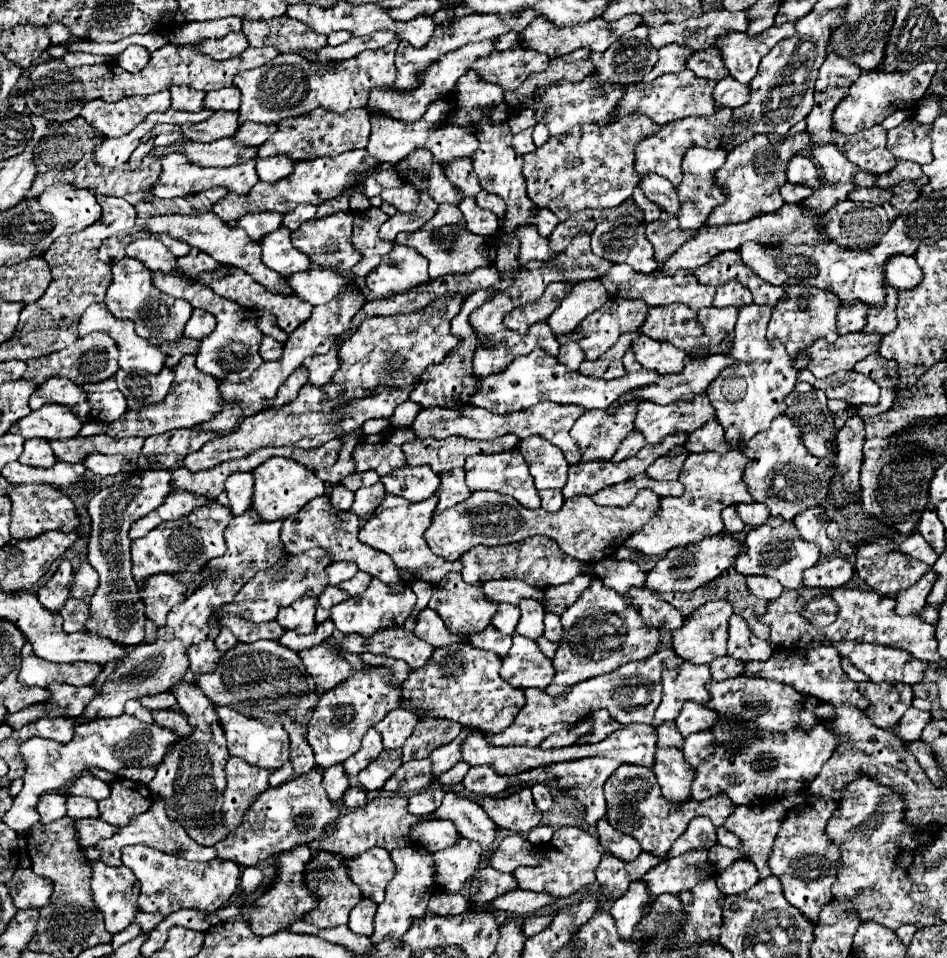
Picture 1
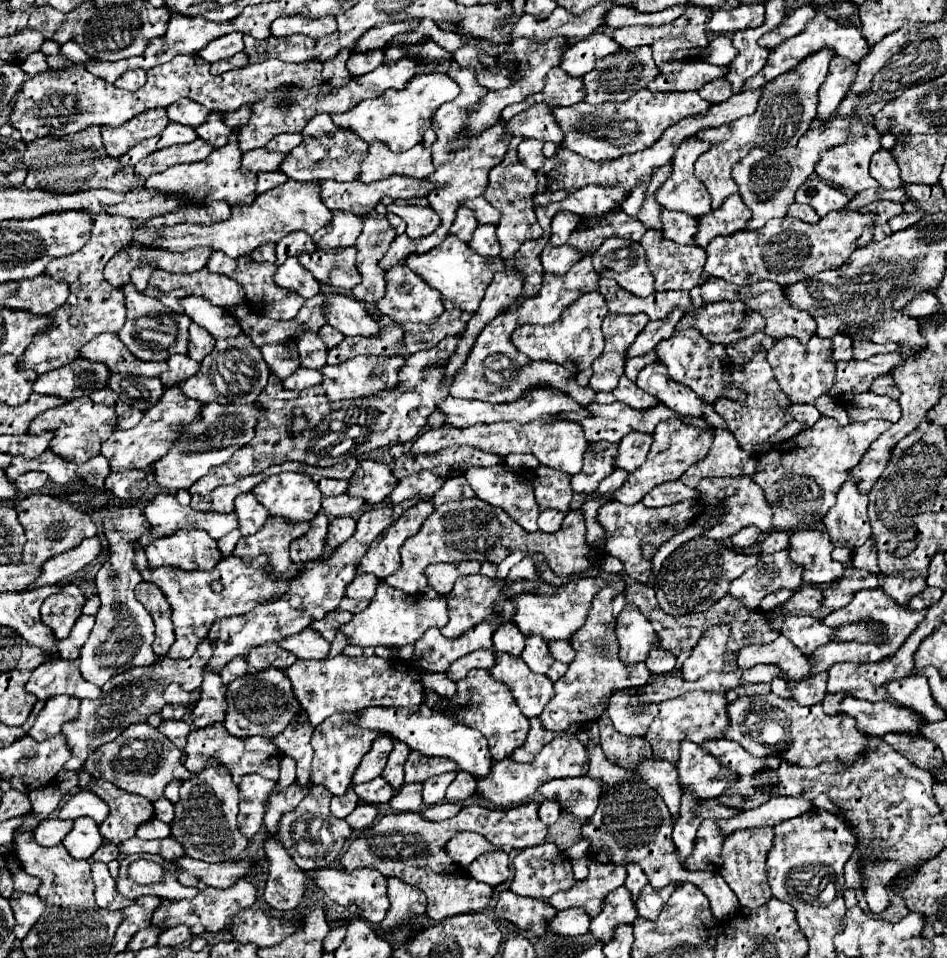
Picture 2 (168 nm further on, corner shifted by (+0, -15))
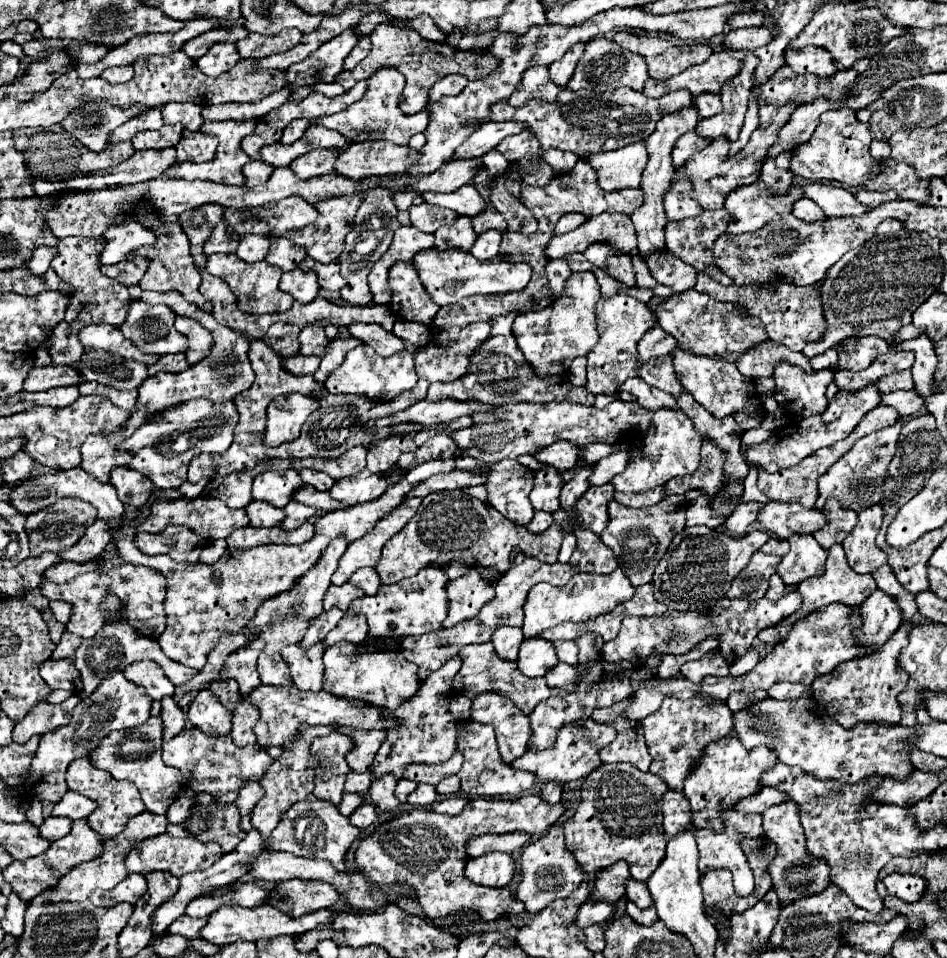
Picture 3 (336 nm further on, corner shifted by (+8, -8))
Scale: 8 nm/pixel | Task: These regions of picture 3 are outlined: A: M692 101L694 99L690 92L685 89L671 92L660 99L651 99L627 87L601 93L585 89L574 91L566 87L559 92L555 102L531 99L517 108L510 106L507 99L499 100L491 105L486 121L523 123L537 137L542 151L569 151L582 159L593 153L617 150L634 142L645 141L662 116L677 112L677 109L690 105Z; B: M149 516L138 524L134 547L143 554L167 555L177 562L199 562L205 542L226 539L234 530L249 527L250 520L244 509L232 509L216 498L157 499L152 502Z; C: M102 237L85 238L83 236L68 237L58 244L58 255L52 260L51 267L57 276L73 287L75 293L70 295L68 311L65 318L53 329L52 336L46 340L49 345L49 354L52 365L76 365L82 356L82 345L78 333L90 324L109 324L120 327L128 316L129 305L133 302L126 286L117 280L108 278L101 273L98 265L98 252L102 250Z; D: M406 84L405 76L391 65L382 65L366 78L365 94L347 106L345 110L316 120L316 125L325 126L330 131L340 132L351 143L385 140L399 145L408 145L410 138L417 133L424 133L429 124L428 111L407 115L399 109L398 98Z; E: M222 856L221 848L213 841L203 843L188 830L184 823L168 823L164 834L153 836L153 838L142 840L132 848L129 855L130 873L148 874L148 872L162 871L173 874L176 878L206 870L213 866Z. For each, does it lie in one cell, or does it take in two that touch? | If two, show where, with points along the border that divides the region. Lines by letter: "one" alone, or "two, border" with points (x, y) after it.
A: one
B: two, border (138, 532), (158, 533), (169, 524), (174, 524), (176, 526), (186, 526), (205, 541)
C: one
D: one
E: one

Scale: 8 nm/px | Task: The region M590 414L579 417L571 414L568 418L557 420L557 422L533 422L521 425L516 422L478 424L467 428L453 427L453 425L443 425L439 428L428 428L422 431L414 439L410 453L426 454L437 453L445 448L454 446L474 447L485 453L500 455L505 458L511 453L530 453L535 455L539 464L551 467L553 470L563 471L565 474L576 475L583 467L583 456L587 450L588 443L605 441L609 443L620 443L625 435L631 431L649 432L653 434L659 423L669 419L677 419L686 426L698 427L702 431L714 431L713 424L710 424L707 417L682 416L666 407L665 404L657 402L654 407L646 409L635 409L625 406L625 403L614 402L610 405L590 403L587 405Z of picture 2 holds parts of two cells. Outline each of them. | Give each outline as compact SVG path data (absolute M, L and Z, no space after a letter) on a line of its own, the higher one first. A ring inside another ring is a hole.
M592 402L590 405L587 405L586 408L588 408L590 414L584 415L584 417L571 414L568 418L576 423L580 423L581 427L583 427L585 440L588 443L605 441L618 444L621 439L624 439L625 435L629 434L631 431L649 432L653 434L653 431L655 431L655 428L659 423L669 419L677 419L678 422L682 422L686 426L698 427L698 430L714 431L713 424L708 422L706 416L682 416L679 415L677 411L669 409L669 407L666 407L665 404L660 402L654 404L654 407L648 407L646 409L635 409L633 407L625 406L625 403L621 402L614 402L610 405L598 405L597 403Z
M570 418L557 422L533 422L521 425L516 422L478 424L467 428L443 425L439 428L428 428L412 441L410 453L437 453L454 446L474 447L485 453L500 455L505 458L511 453L530 453L535 455L539 464L563 471L565 474L576 475L583 467L583 456L588 447L583 427Z

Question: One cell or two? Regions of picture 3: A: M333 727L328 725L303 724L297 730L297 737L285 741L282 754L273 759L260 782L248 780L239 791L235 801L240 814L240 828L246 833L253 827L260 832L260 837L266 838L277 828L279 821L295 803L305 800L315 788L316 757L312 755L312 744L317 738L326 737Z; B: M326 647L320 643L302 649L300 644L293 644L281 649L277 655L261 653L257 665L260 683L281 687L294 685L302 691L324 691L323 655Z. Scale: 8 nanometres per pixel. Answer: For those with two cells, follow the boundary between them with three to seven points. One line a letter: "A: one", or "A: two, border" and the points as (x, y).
A: two, border (260, 782), (259, 784), (263, 788), (264, 793), (252, 810), (250, 816), (252, 826)
B: two, border (280, 653), (279, 655), (288, 665), (289, 678), (292, 684)

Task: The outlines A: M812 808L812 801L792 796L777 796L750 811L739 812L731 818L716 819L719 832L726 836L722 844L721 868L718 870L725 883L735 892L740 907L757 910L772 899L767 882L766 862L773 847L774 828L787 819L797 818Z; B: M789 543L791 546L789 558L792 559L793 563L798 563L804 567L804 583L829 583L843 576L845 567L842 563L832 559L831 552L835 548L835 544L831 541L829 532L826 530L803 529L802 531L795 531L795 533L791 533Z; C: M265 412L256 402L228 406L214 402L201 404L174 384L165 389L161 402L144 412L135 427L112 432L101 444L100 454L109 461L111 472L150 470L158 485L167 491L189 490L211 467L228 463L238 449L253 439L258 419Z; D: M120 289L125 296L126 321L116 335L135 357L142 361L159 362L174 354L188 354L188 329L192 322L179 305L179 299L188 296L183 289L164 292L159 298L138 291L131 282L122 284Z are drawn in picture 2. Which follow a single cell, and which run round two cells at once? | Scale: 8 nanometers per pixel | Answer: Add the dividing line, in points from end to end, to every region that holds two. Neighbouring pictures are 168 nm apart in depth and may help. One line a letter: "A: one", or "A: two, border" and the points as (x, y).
A: two, border (773, 828), (769, 825), (738, 828), (726, 836)
B: one
C: two, border (204, 404), (200, 410), (200, 420), (194, 422), (150, 469)
D: two, border (157, 298), (172, 310), (183, 312)

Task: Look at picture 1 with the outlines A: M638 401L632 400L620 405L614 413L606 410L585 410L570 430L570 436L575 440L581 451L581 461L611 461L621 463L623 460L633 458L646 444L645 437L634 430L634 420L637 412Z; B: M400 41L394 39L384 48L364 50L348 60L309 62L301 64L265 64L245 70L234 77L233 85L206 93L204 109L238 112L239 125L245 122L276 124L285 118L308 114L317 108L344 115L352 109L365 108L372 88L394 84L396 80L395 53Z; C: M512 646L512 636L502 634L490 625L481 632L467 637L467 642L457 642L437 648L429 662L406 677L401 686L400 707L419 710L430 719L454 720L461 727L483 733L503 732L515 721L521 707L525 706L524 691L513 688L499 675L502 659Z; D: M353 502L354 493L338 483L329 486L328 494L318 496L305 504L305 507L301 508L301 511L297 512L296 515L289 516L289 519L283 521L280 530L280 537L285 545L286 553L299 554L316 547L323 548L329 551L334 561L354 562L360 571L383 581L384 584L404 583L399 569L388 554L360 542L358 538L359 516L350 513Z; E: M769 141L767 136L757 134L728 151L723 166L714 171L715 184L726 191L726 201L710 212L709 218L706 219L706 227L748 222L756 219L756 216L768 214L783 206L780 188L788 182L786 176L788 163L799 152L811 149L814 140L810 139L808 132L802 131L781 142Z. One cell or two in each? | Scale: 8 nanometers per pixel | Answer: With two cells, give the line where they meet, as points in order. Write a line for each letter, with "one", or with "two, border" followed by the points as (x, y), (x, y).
A: two, border (633, 428), (620, 442), (610, 460)
B: two, border (234, 84), (239, 93), (238, 111)
C: two, border (467, 643), (480, 649), (492, 651), (501, 659)
D: two, border (328, 494), (329, 501), (335, 507), (349, 511)
E: one

